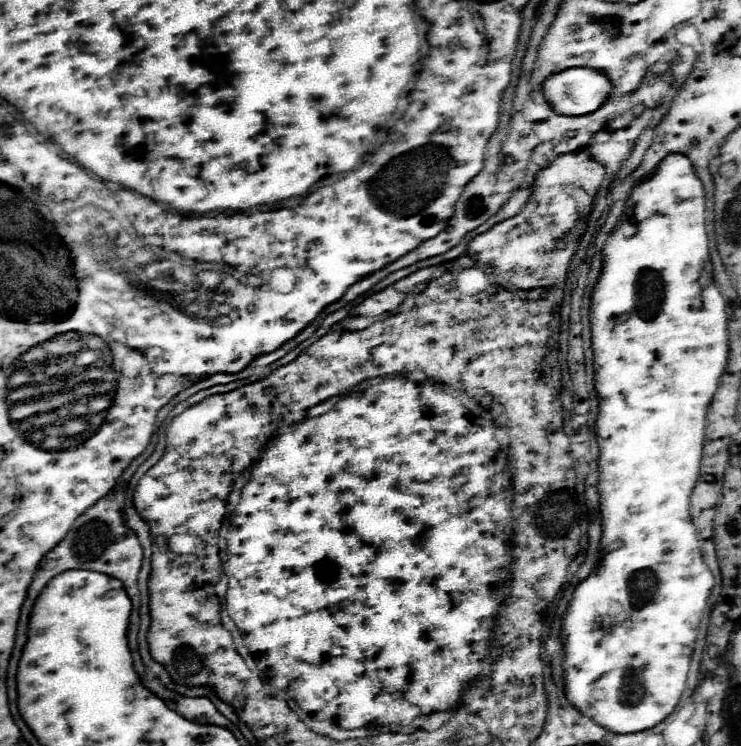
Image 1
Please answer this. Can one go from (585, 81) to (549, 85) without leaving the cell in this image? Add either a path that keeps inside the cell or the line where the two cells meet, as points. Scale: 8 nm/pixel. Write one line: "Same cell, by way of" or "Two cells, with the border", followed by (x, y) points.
Same cell, by way of (572, 77)

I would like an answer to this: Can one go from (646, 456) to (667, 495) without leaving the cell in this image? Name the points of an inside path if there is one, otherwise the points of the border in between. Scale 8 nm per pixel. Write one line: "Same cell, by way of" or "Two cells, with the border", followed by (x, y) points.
Same cell, by way of (656, 476)

